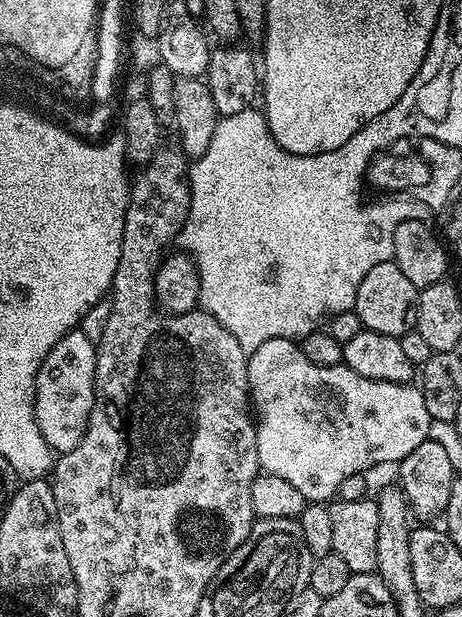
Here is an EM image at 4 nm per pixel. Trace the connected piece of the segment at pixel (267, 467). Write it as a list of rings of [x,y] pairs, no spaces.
[[[292,338],[267,340],[251,351],[248,360],[249,396],[255,411],[261,470],[289,481],[298,492],[303,492],[306,503],[328,503],[347,476],[365,474],[376,462],[399,464],[428,439],[431,419],[416,385],[367,380],[367,376],[359,376],[344,364],[311,364]]]

